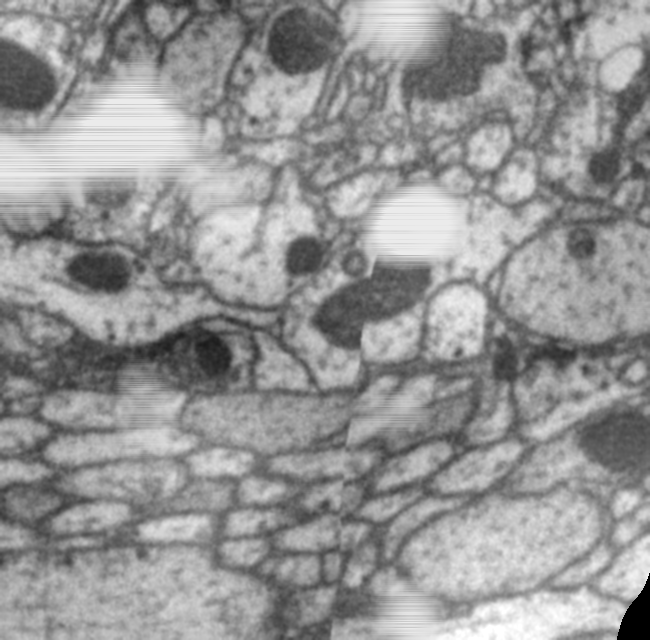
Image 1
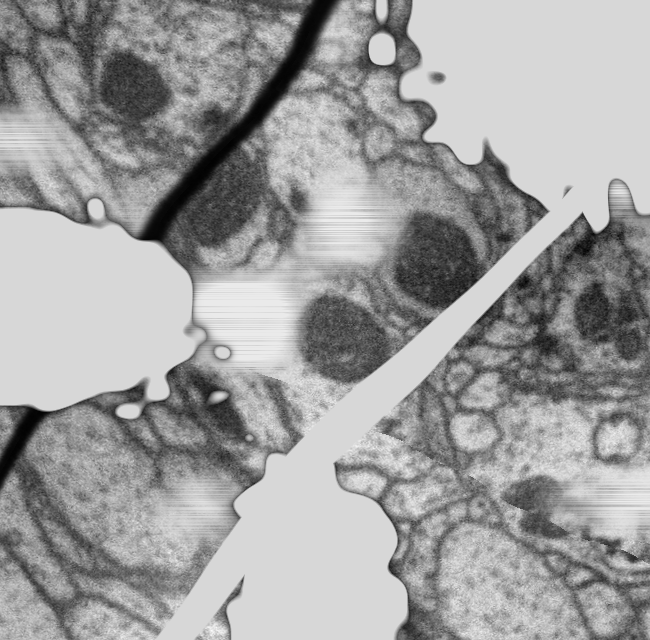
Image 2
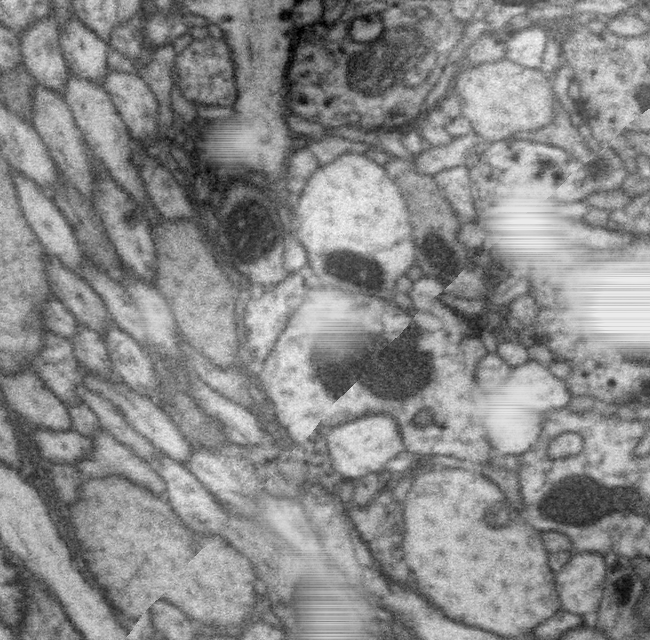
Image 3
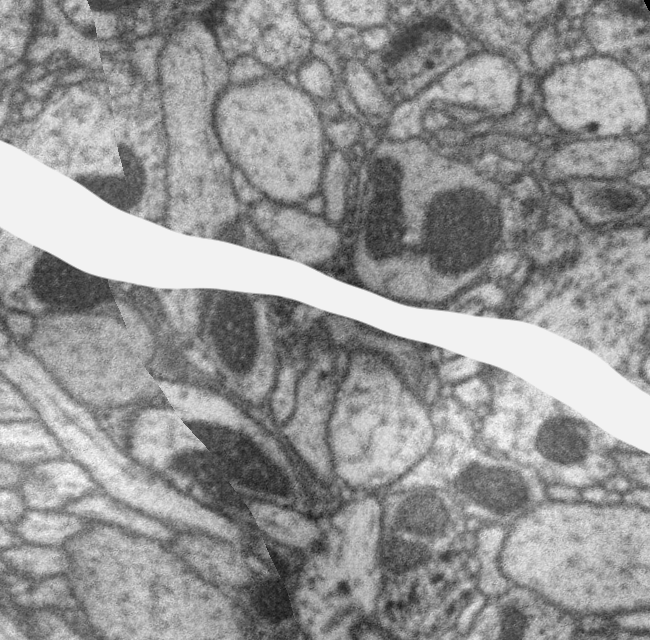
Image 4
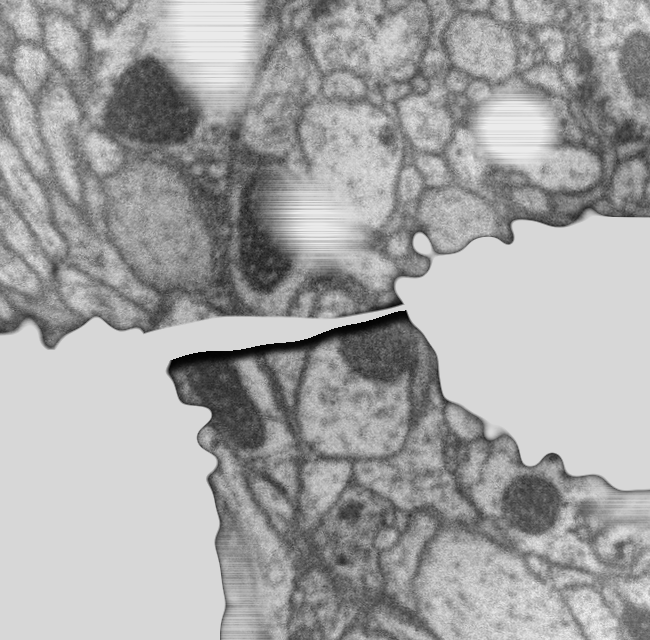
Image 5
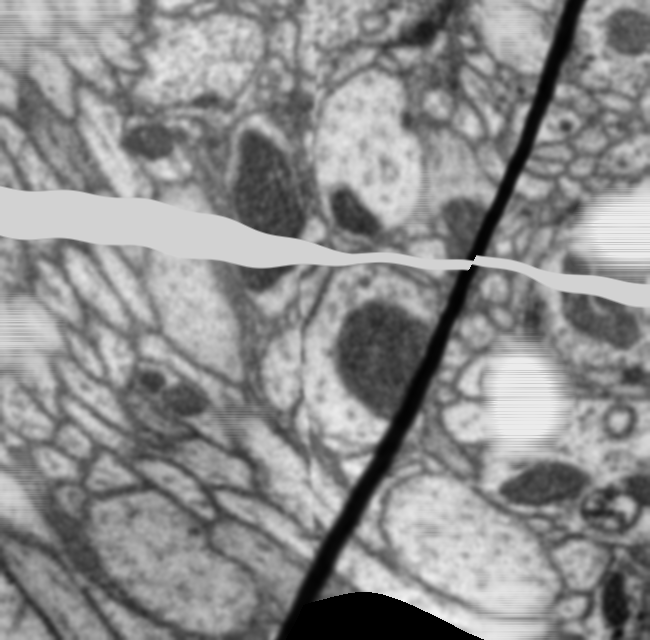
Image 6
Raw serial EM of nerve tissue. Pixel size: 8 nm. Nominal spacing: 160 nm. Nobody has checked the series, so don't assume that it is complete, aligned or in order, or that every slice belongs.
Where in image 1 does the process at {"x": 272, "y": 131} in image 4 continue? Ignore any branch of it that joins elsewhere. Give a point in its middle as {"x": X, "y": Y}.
{"x": 255, "y": 254}

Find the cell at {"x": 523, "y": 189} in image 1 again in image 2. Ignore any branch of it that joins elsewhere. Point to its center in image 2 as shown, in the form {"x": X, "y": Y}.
{"x": 471, "y": 433}

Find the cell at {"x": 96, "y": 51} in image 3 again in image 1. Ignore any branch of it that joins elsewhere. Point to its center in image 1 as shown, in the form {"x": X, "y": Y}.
{"x": 11, "y": 436}

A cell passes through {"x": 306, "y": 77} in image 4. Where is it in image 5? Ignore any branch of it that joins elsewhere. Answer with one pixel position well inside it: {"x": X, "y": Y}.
{"x": 426, "y": 119}

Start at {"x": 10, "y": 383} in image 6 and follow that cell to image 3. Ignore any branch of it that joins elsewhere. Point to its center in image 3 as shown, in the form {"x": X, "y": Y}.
{"x": 25, "y": 392}

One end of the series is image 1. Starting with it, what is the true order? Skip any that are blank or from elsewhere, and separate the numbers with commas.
1, 3, 6, 2, 5, 4

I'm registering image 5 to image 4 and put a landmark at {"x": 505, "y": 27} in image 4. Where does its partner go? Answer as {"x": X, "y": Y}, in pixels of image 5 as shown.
{"x": 613, "y": 116}

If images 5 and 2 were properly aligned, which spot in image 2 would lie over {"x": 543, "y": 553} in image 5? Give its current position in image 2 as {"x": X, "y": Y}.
{"x": 560, "y": 554}

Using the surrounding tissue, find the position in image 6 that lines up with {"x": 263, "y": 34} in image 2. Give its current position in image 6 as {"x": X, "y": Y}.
{"x": 270, "y": 16}

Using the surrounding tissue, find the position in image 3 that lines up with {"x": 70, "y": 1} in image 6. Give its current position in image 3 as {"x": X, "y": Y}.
{"x": 64, "y": 18}

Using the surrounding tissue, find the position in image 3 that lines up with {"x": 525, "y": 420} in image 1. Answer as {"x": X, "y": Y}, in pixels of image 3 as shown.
{"x": 311, "y": 536}

